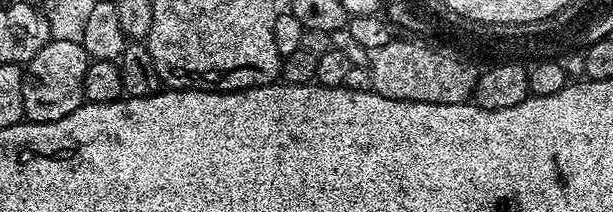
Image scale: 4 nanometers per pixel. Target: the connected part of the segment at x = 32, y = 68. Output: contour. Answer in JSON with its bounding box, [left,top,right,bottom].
[22,37,90,122]

